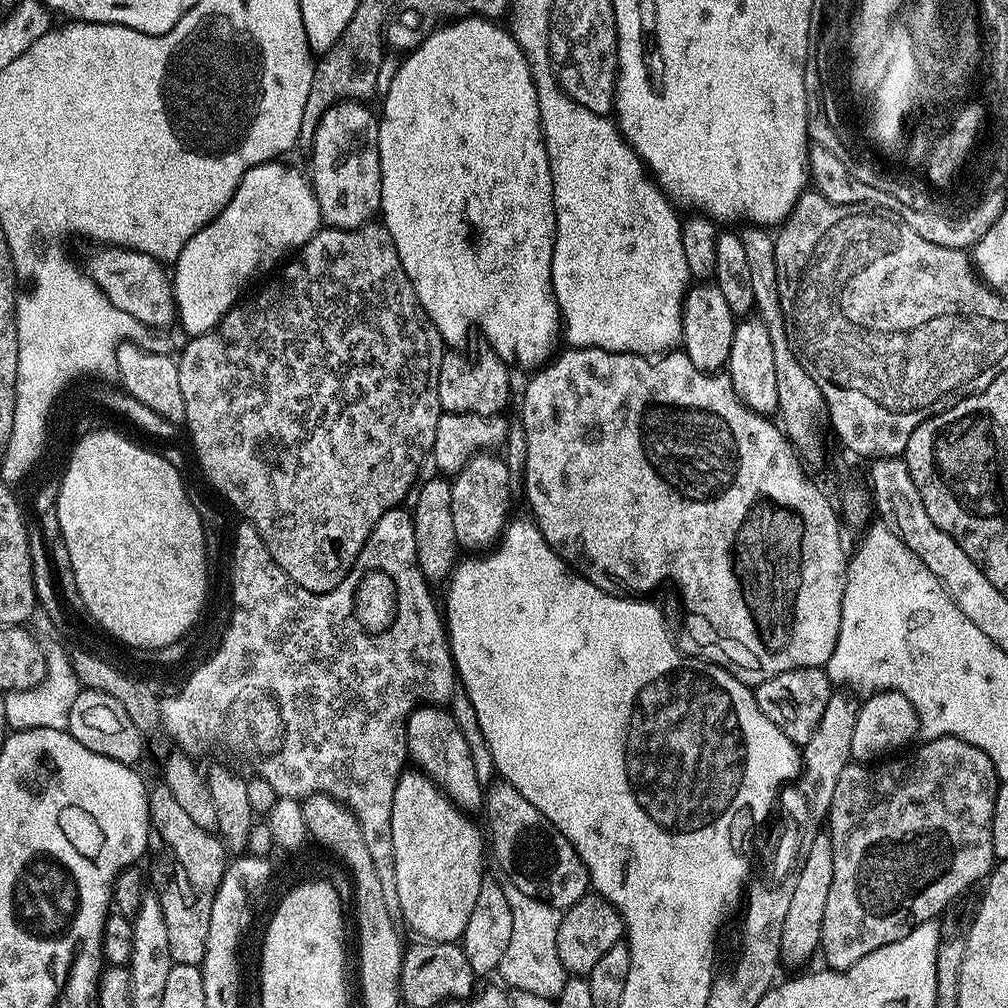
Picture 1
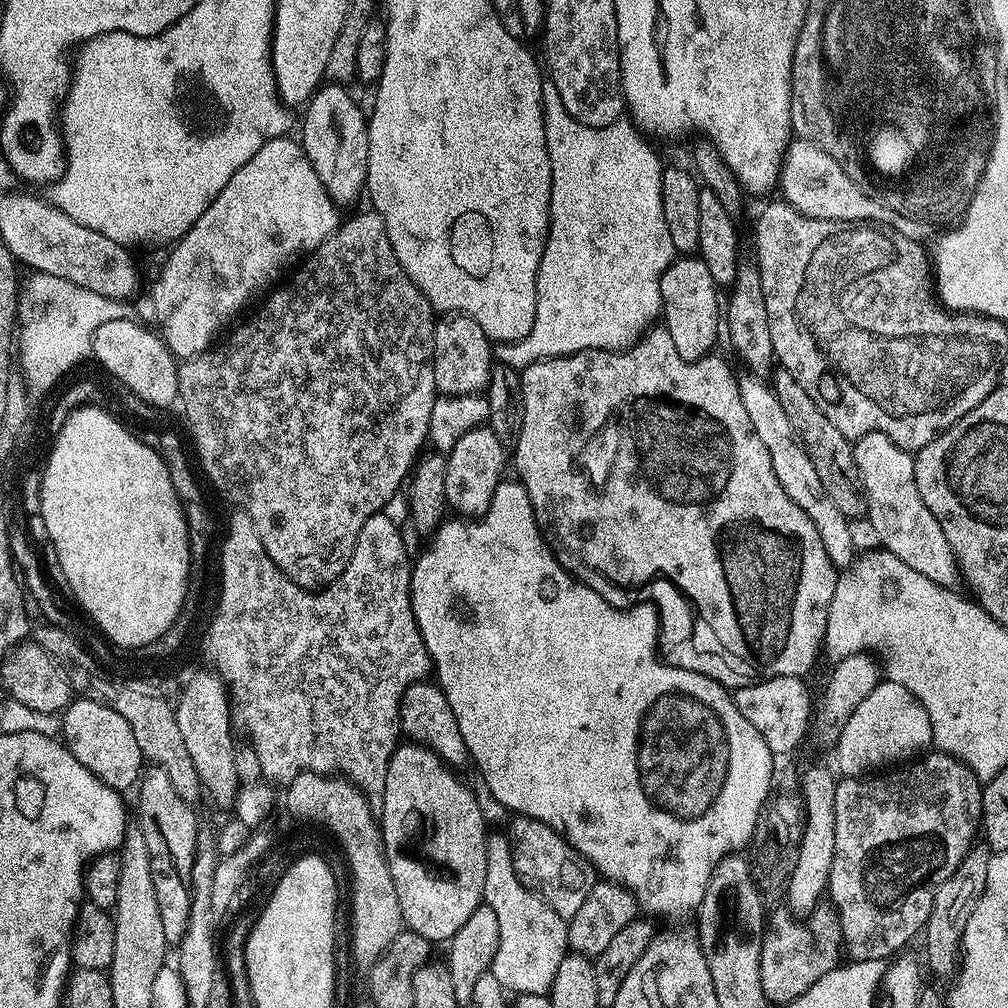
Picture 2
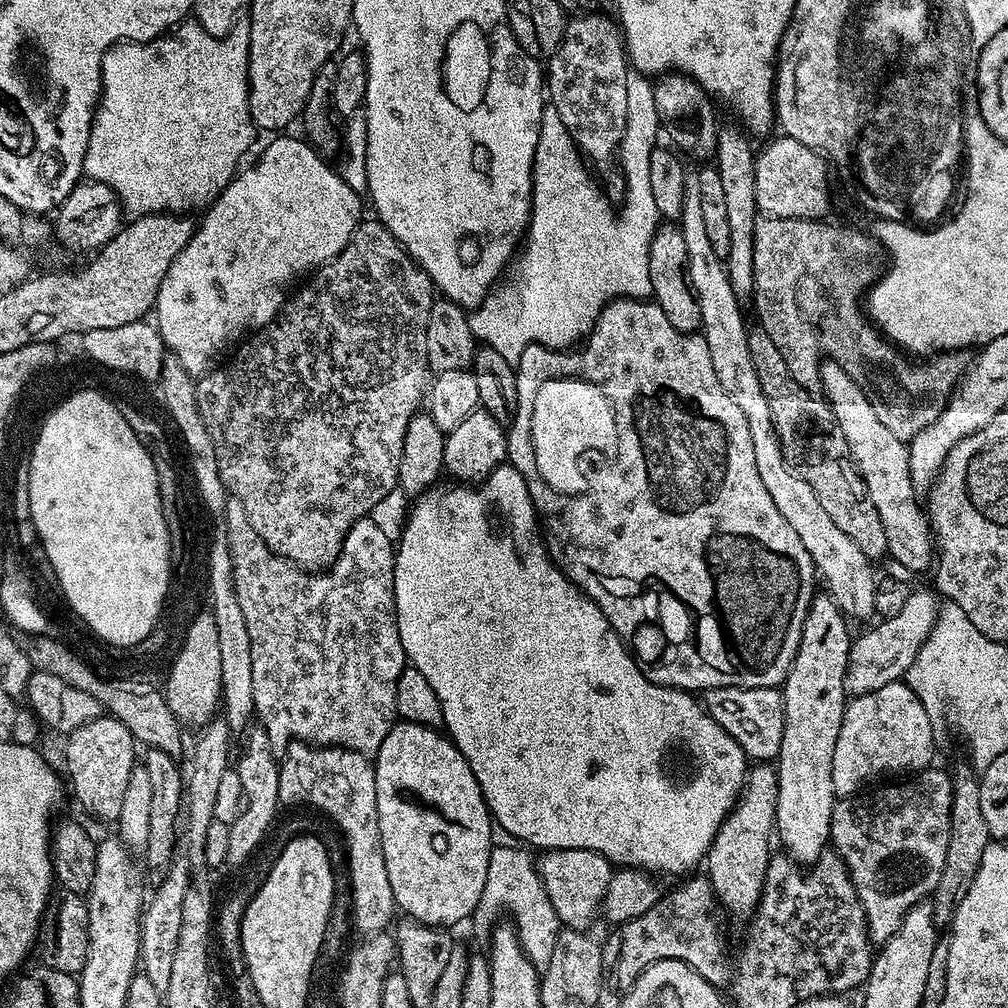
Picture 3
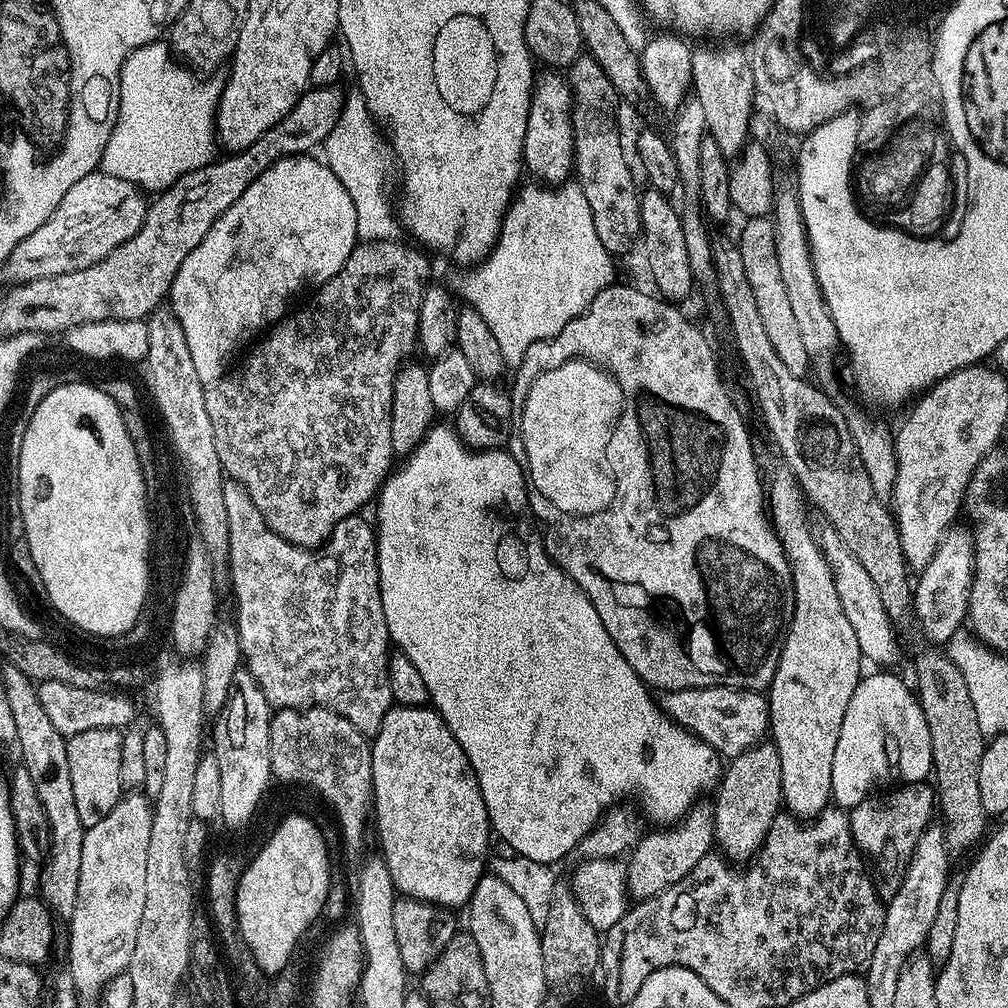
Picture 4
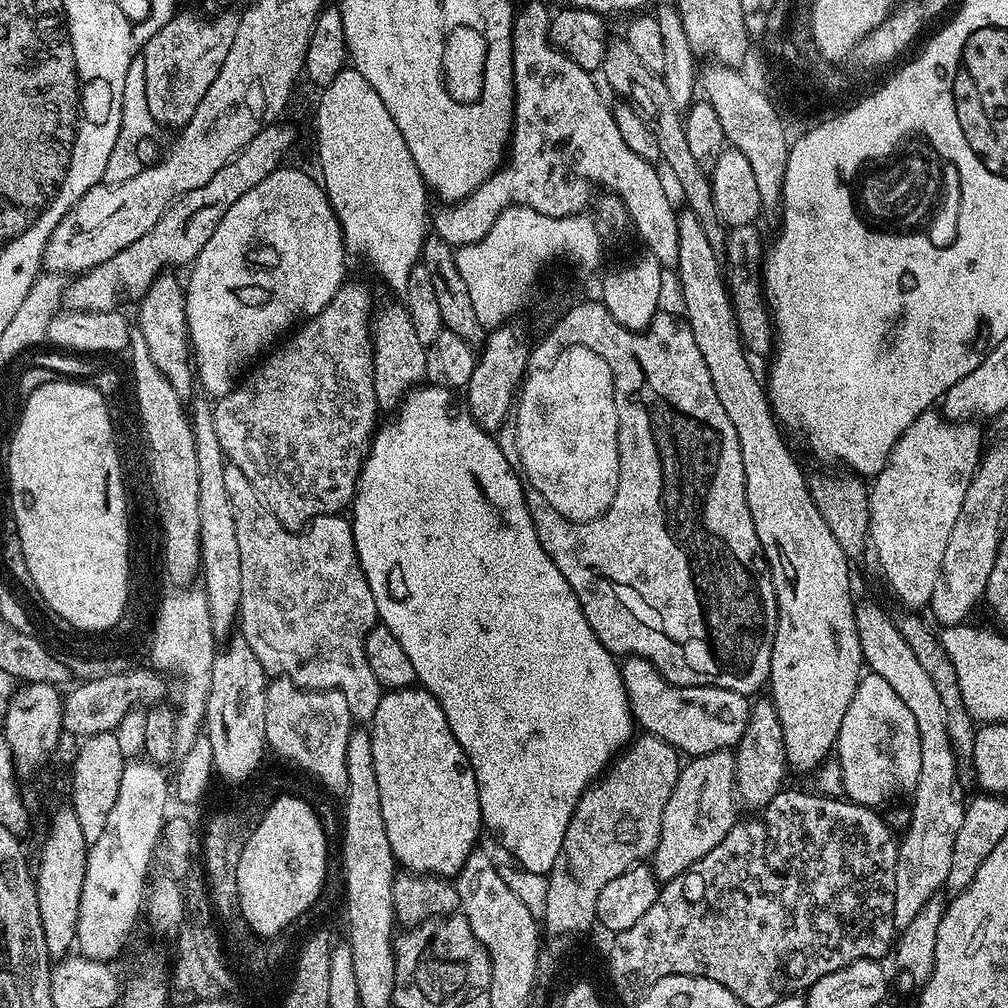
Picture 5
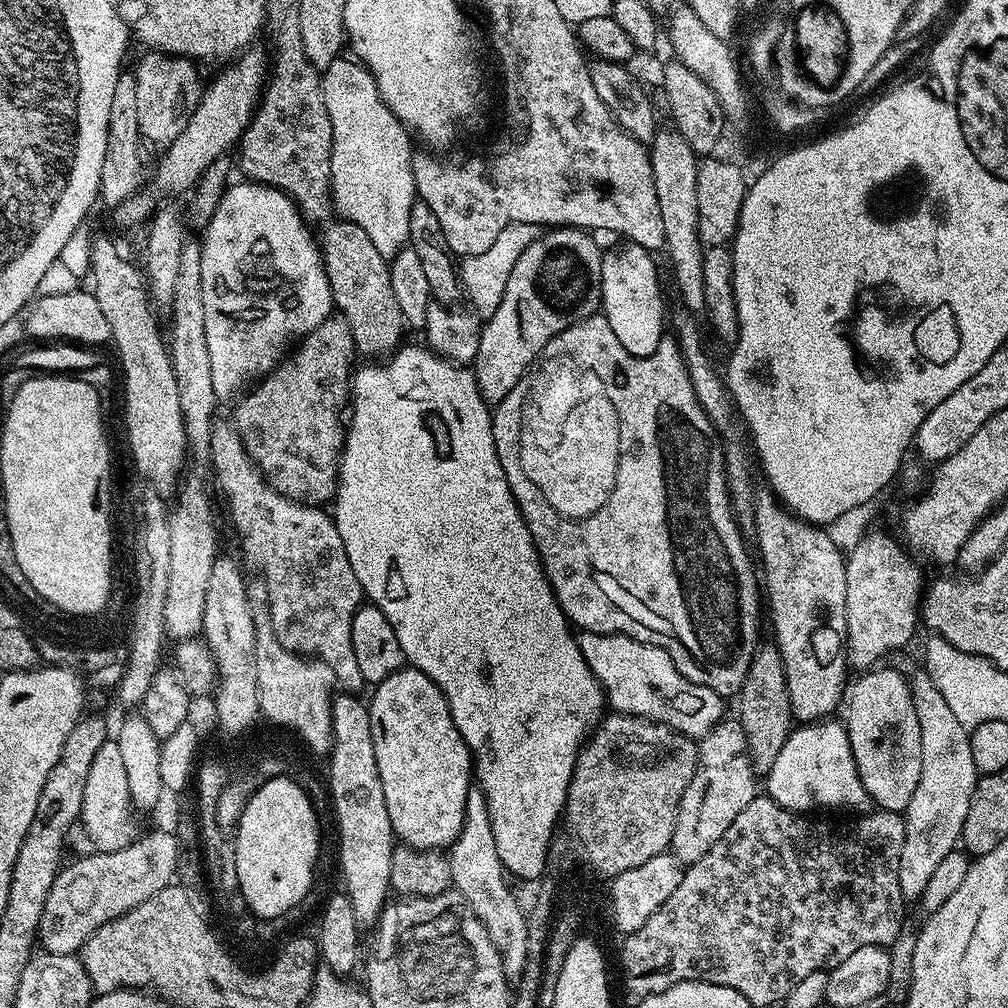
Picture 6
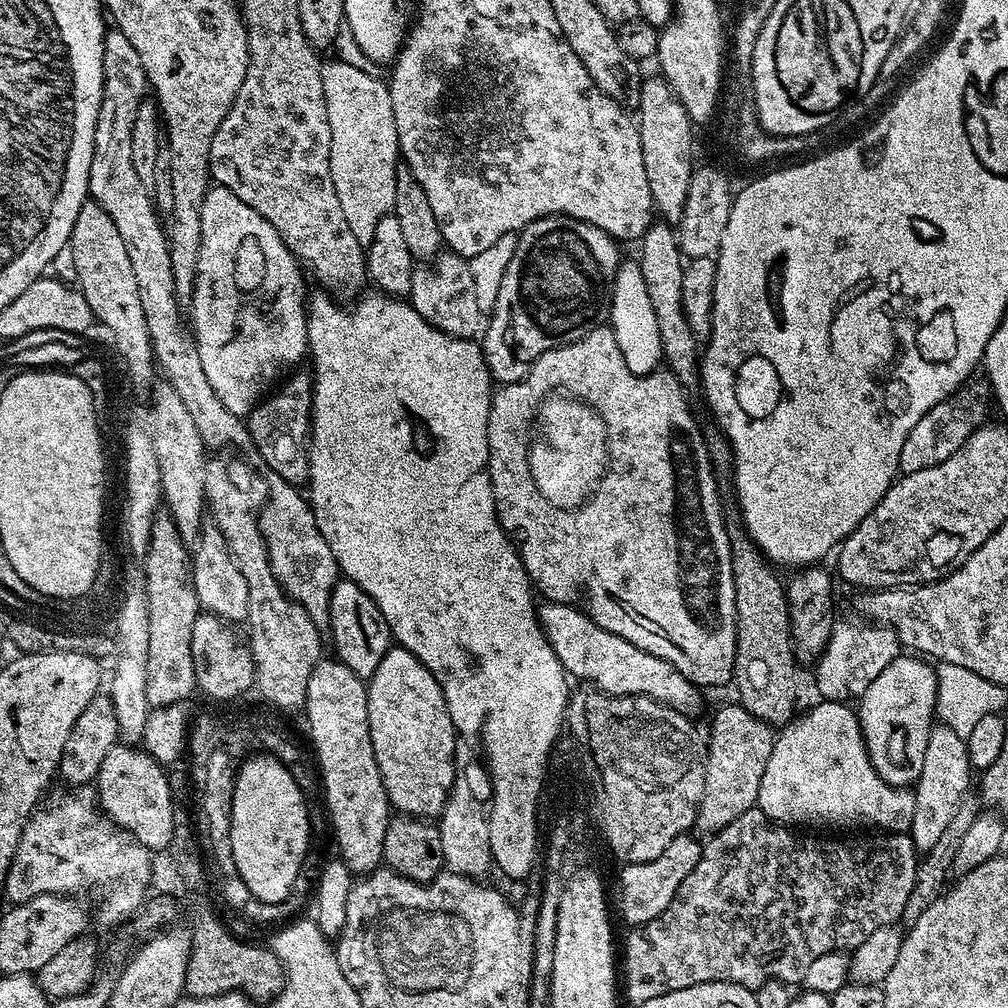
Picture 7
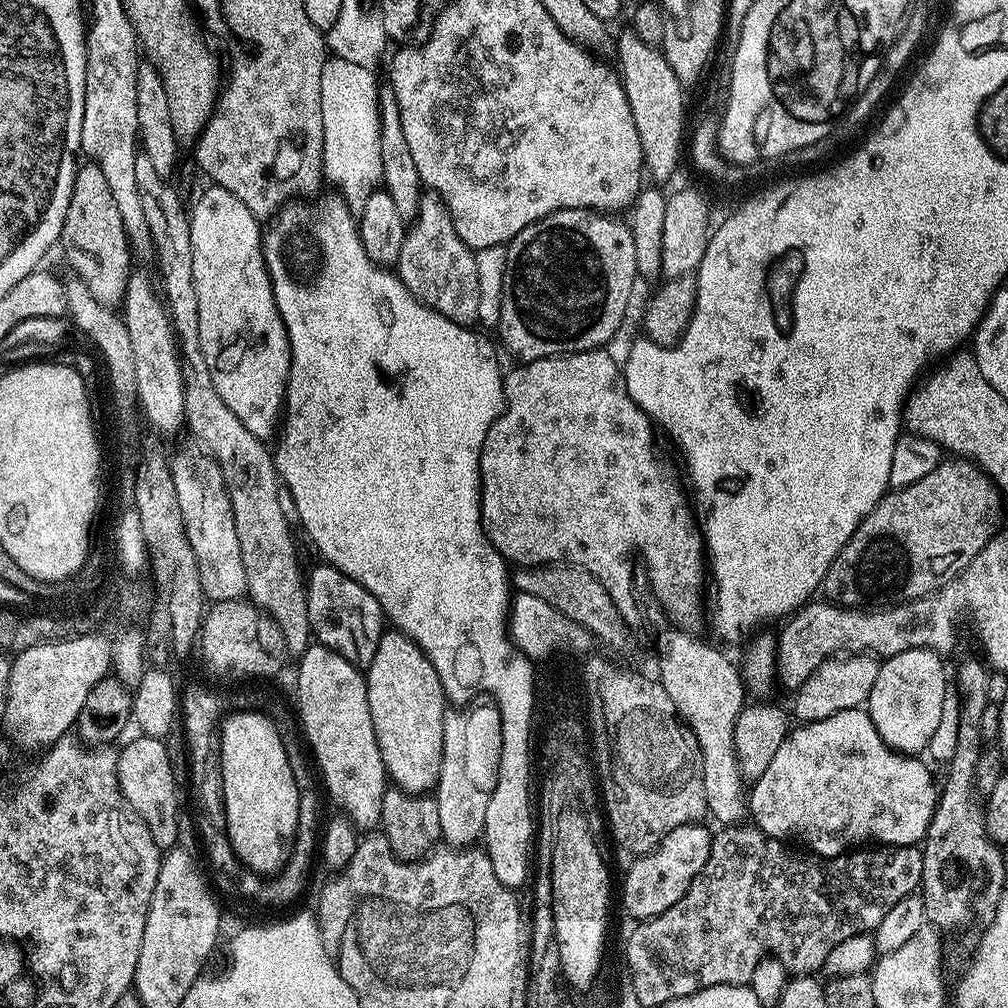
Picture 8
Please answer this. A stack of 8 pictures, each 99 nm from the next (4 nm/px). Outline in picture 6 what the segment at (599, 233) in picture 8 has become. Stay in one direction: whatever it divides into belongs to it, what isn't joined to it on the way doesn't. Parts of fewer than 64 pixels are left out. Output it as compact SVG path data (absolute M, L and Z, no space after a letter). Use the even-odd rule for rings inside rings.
M556 226L551 230L541 231L536 240L530 242L530 246L522 250L522 254L518 254L518 262L514 262L514 270L510 270L510 278L506 278L506 290L502 294L500 305L492 316L483 321L480 329L474 371L478 390L485 404L495 406L502 402L502 398L506 398L506 394L510 394L510 390L514 390L514 386L521 384L533 365L541 359L544 349L552 339L562 334L562 330L601 311L602 248L596 245L595 238L597 239L595 235L583 228Z

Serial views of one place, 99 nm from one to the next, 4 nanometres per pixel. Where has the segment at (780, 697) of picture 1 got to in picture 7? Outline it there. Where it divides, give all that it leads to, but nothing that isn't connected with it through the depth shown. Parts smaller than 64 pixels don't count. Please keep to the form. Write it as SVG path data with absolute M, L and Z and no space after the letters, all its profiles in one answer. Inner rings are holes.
M551 602L541 603L538 608L540 626L569 677L577 676L585 685L600 688L611 696L649 696L678 710L683 716L695 717L702 695L697 685L691 684L670 662L638 650L634 642L610 634L610 630L602 630L587 611L580 609L579 612L578 609L576 604Z

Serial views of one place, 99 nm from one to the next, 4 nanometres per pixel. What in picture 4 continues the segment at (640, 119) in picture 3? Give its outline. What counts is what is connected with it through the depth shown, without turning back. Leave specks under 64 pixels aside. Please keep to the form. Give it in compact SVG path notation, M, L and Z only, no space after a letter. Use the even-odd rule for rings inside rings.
M536 182L531 183L528 185L525 183L513 195L512 202L508 205L508 212L505 214L504 221L500 227L500 236L496 239L496 244L492 247L491 252L479 264L469 267L465 271L468 273L460 280L460 288L464 291L465 298L468 299L465 300L467 307L478 310L478 314L482 314L483 320L486 321L486 326L490 326L494 339L498 341L498 347L502 349L502 358L505 365L512 370L522 366L524 352L531 344L554 338L562 330L562 326L566 326L566 322L570 322L583 314L586 306L590 306L590 302L594 302L597 294L613 283L615 276L612 275L616 272L615 266L612 265L615 264L613 256L604 249L602 242L598 242L598 233L594 230L594 220L590 214L590 206L586 206L586 198L582 194L579 183L565 182L559 186L541 186Z

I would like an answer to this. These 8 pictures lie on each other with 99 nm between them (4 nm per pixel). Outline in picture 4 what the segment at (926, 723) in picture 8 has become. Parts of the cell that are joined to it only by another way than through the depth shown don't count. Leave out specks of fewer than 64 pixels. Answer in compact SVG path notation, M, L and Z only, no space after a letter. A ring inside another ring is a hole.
M872 670L872 673L861 675L858 686L854 686L854 694L850 694L850 703L846 705L846 714L842 718L842 730L838 730L838 747L834 750L834 774L830 778L832 783L832 800L839 807L850 810L858 806L877 790L885 786L896 786L899 784L919 784L927 781L933 775L932 771L932 747L930 746L930 726L926 726L926 714L922 714L922 706L911 687L908 688L892 673L892 670Z

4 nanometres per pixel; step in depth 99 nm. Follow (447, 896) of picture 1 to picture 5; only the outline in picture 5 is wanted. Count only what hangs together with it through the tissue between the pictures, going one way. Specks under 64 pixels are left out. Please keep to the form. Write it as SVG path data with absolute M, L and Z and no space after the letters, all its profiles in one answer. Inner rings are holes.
M413 686L411 688L394 688L385 691L378 702L378 710L374 710L374 718L370 722L370 733L373 744L374 771L378 778L378 798L382 802L382 822L386 826L386 838L390 838L390 850L397 865L401 869L415 872L421 876L443 876L455 878L462 870L466 858L477 847L476 839L482 833L482 821L480 819L480 799L478 798L478 786L474 778L474 770L454 734L450 730L450 722L446 722L446 714L442 706L434 699L425 688Z

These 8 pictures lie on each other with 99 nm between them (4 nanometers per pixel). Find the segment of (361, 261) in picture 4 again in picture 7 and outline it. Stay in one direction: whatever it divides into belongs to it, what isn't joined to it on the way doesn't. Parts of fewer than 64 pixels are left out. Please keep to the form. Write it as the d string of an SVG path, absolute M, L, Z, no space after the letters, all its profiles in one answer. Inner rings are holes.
M307 371L291 376L289 375L271 395L261 399L248 413L246 423L248 433L252 435L252 448L260 453L265 465L271 471L277 472L286 482L300 486L308 480L308 442L312 430L312 377Z

